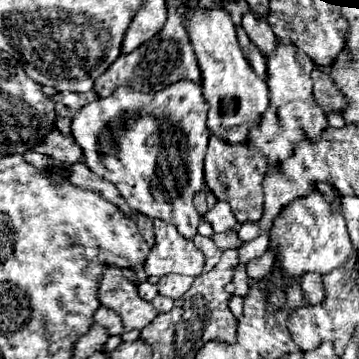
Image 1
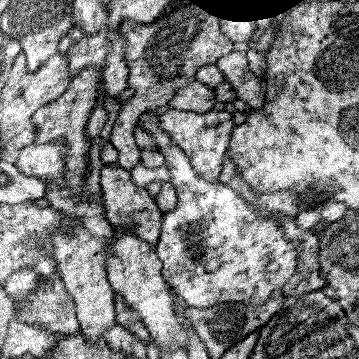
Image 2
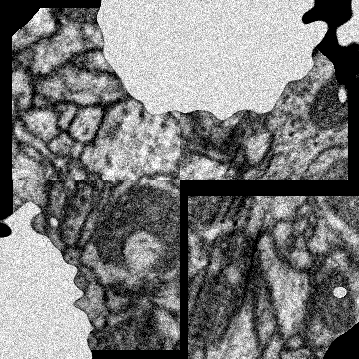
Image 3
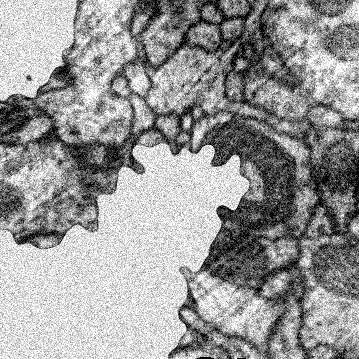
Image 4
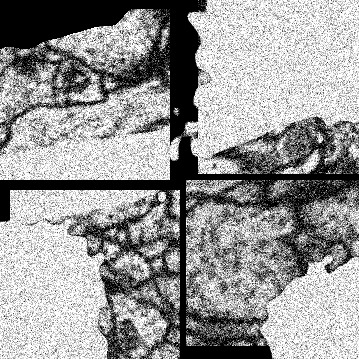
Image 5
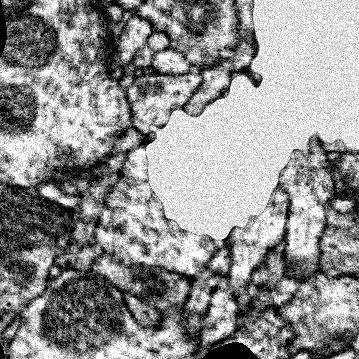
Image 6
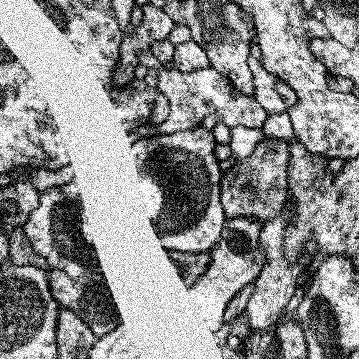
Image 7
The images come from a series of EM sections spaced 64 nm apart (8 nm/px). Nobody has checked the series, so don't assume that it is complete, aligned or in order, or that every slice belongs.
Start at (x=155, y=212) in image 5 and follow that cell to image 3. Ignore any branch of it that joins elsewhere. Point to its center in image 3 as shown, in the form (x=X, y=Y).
(x=218, y=202)

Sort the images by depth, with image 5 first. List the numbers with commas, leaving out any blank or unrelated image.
5, 6, 2, 1, 7, 4, 3

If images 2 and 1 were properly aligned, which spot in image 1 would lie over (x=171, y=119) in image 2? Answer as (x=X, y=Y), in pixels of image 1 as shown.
(x=190, y=267)

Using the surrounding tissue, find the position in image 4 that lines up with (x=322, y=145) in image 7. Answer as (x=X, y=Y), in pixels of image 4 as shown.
(x=108, y=133)

